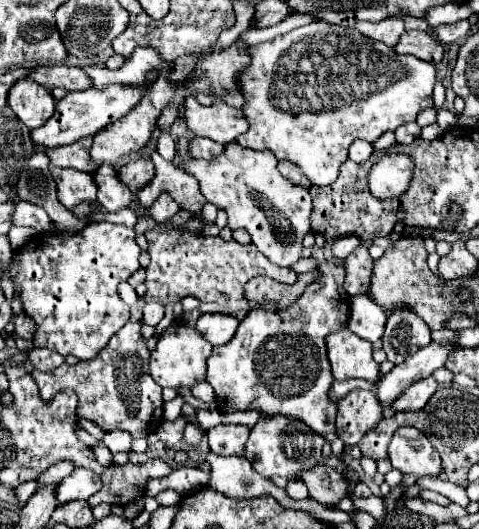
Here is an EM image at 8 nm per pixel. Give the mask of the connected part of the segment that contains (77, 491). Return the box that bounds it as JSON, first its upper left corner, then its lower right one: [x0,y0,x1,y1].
[55,469,101,505]

